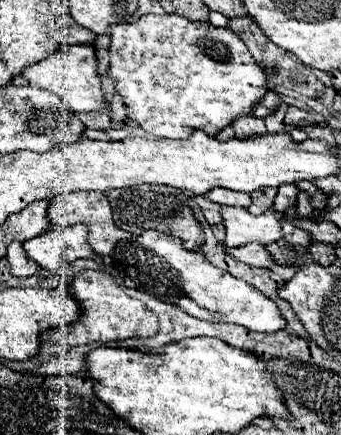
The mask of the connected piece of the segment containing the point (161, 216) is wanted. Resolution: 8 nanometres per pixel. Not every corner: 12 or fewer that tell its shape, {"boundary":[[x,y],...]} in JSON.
{"boundary":[[169,185],[107,193],[115,225],[171,233],[191,251],[203,227]]}

